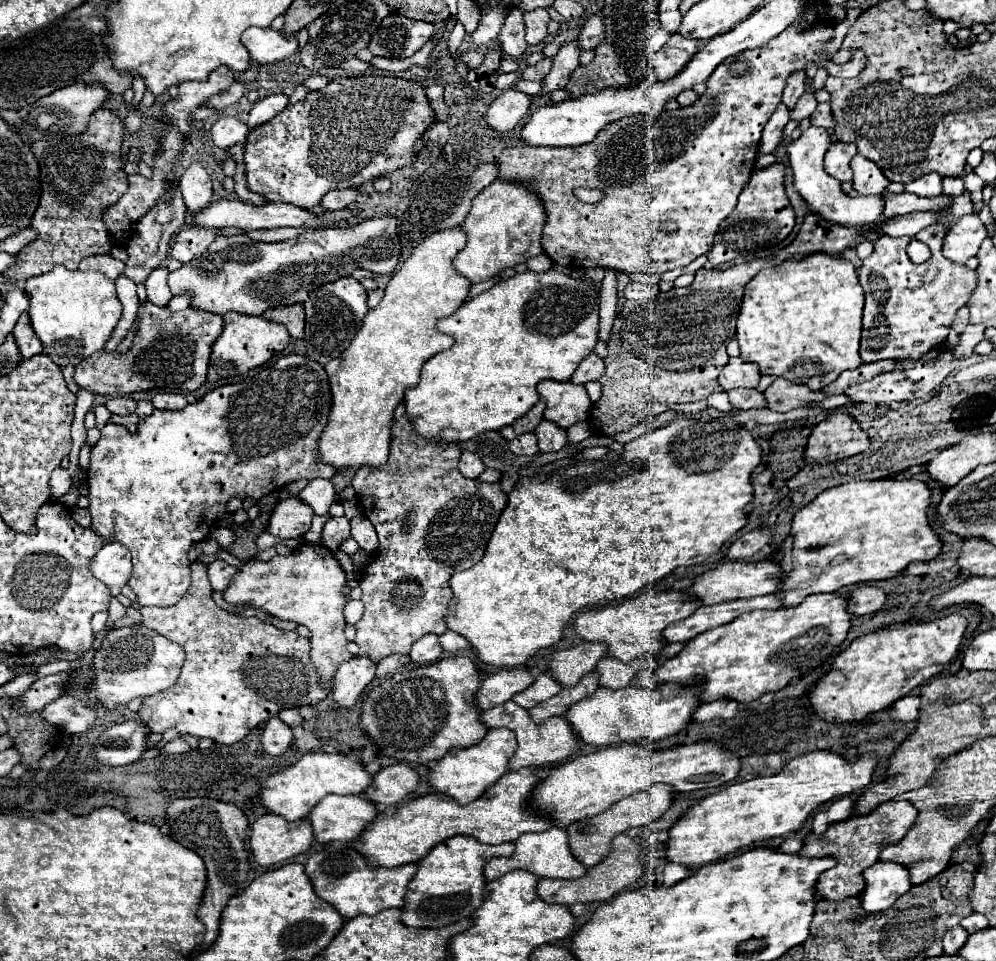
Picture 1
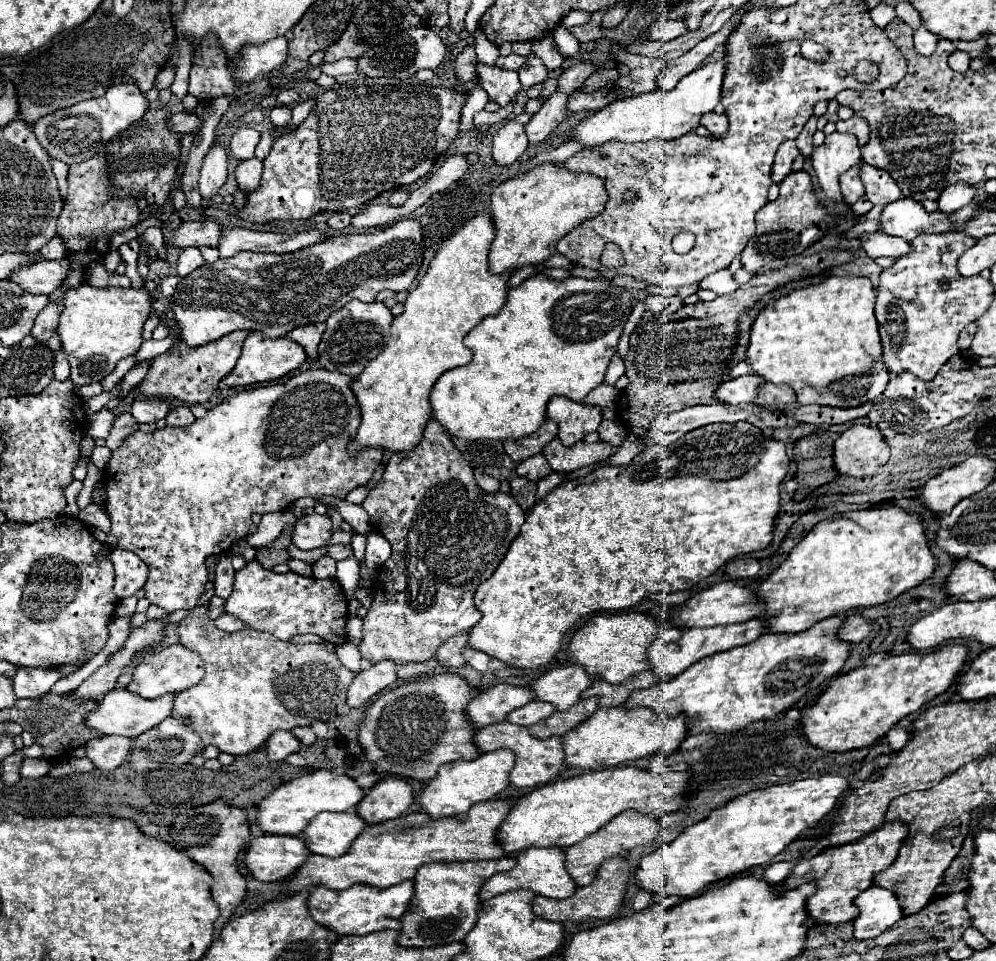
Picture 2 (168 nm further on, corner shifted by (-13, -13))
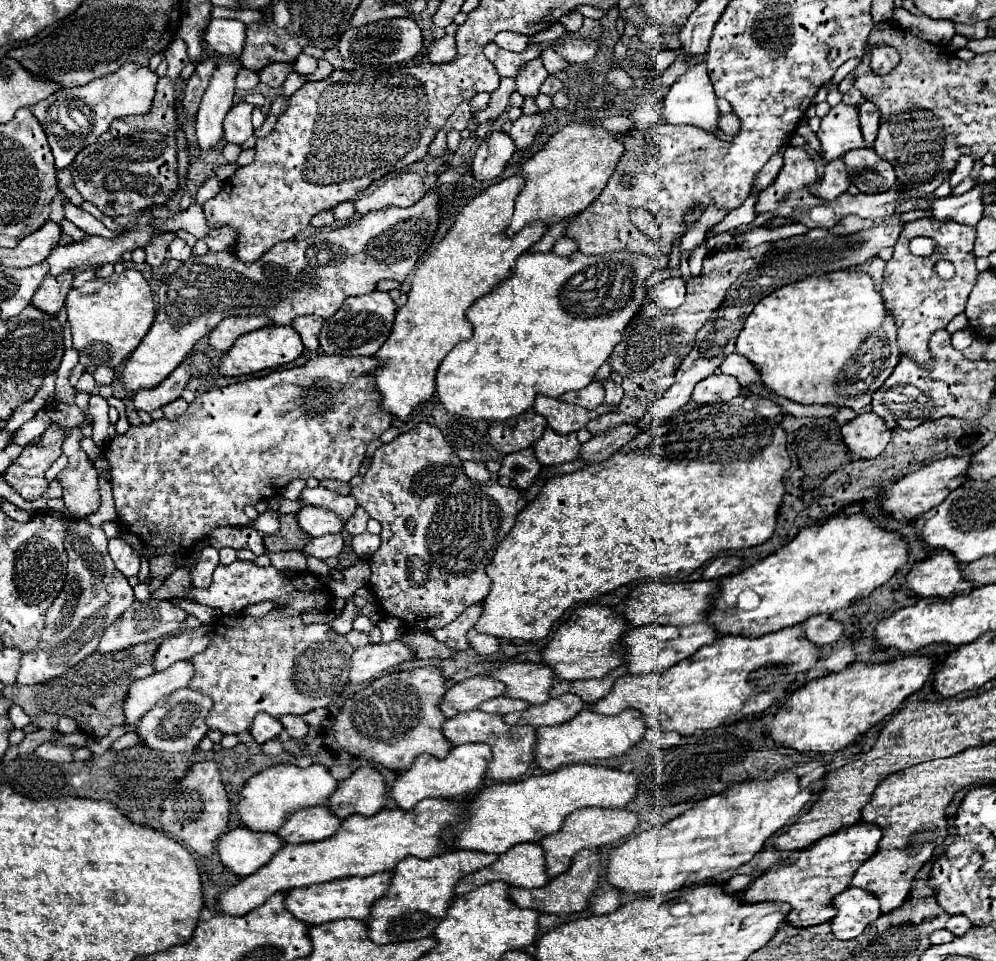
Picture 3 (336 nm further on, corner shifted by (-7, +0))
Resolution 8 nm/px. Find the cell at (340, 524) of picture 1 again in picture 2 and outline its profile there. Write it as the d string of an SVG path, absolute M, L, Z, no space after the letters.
M330 545L326 549L326 555L332 557L334 561L342 561L342 559L346 559L346 557L352 555L352 547L350 545Z

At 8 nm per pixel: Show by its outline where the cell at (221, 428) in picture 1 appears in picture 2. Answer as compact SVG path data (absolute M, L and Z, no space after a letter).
M310 369L310 371L304 371L300 375L284 379L284 383L274 383L274 385L268 385L268 387L248 389L248 391L240 391L236 395L230 395L220 405L212 407L206 417L196 419L194 425L190 425L186 429L164 427L164 429L156 429L154 433L136 431L122 443L120 449L116 449L112 453L112 459L110 459L108 467L104 469L106 495L108 495L105 508L108 511L108 515L110 515L110 521L112 521L112 535L118 539L118 547L120 549L136 553L146 563L150 575L148 575L148 581L144 585L144 591L146 591L146 599L152 605L158 605L158 607L166 609L168 613L174 613L178 609L188 609L188 611L194 609L198 599L200 599L200 595L204 593L204 585L208 581L208 573L206 573L206 565L204 565L206 557L222 553L222 551L230 549L234 541L244 539L250 533L250 525L252 525L250 517L254 513L264 515L264 513L288 509L294 501L298 501L302 497L324 497L324 495L330 495L330 497L344 499L350 491L354 491L356 487L366 485L372 479L372 473L374 473L376 465L384 457L384 449L378 449L378 447L360 449L358 451L358 459L348 451L348 443L356 437L356 431L360 427L360 405L356 401L354 391L350 389L352 381L354 379L350 375L342 375L338 371Z

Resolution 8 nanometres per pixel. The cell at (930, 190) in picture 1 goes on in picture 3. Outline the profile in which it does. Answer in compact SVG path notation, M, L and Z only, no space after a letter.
M962 156L962 158L958 160L956 168L952 170L952 174L950 174L950 178L948 178L948 182L950 182L950 186L952 186L952 188L954 188L954 186L958 186L958 184L960 184L968 174L970 174L972 164L974 164L974 160L972 160L970 156Z

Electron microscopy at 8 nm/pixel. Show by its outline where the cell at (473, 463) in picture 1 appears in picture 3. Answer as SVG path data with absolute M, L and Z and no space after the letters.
M468 460L468 462L464 462L464 472L466 472L472 480L476 480L476 482L488 482L488 480L490 480L490 472L488 472L488 468L486 468L484 462Z

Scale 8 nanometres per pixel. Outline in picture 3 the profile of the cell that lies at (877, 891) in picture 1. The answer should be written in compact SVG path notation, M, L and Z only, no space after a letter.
M846 888L834 898L838 914L832 920L832 932L838 940L847 941L860 936L864 928L882 916L880 900L864 888Z

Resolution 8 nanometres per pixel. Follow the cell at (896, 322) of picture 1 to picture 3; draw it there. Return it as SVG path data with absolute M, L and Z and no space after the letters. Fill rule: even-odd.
M922 218L904 224L904 232L894 246L894 256L884 266L884 286L880 296L884 300L886 310L894 318L898 328L898 348L902 356L908 356L916 364L926 364L932 356L928 352L928 340L936 330L946 328L946 324L964 312L968 294L976 284L978 270L972 256L972 244L976 238L976 228L968 228L966 224L956 222L940 222L932 218ZM916 236L926 236L936 242L936 250L928 258L912 256L908 244ZM938 260L950 260L956 266L956 274L952 280L940 280L932 270Z

